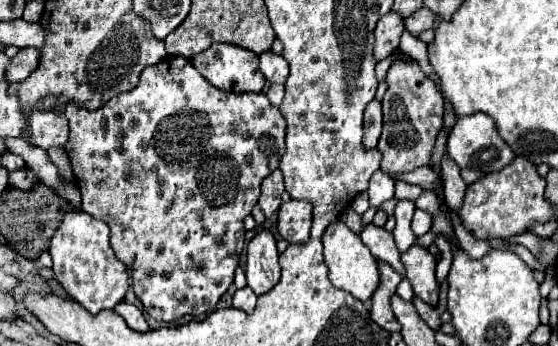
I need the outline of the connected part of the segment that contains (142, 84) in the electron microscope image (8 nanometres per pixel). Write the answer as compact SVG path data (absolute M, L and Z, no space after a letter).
M169 56L163 62L159 62L157 66L151 66L151 68L147 66L147 70L143 70L143 74L141 74L137 88L111 98L103 108L87 110L77 102L69 102L69 104L61 104L61 110L57 110L57 112L63 114L69 122L69 142L65 144L65 152L69 156L69 162L71 162L73 174L75 174L75 182L83 196L83 212L109 224L111 248L115 250L117 258L127 268L131 268L135 296L141 300L147 314L161 322L173 322L183 316L199 316L199 314L213 310L217 306L219 298L233 284L235 270L239 266L241 250L245 244L243 220L245 220L245 216L251 214L253 206L259 200L259 194L261 194L259 188L261 188L263 178L269 176L279 166L279 160L285 154L285 118L279 112L279 108L273 106L263 92L259 92L259 94L231 94L231 92L219 90L219 88L211 86L191 66L191 60Z

